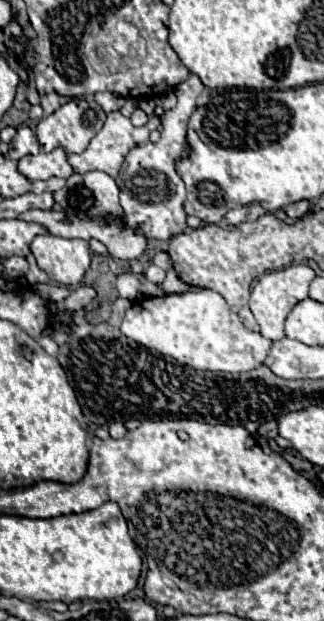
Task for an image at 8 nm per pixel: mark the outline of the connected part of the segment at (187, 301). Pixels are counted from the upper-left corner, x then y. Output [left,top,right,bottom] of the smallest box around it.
[121,290,271,372]

